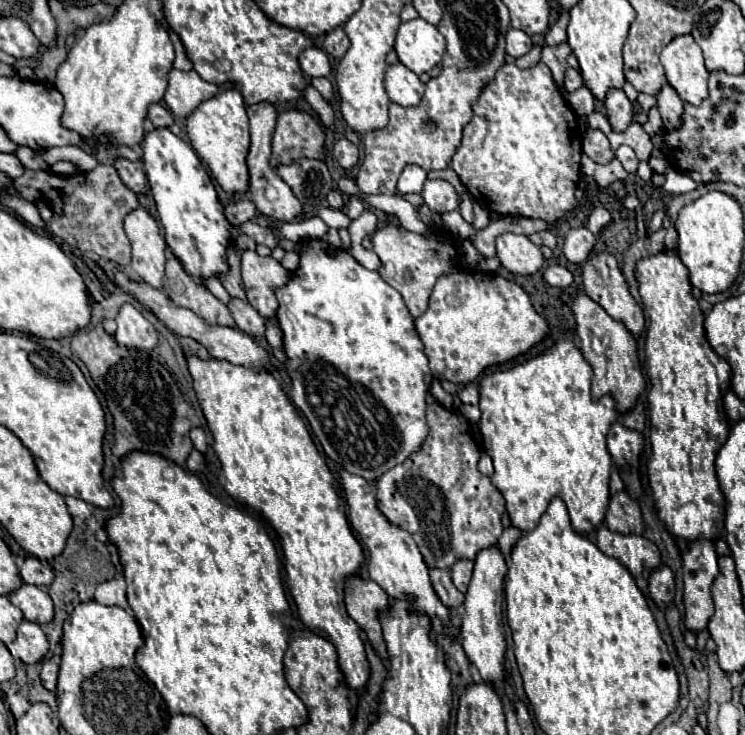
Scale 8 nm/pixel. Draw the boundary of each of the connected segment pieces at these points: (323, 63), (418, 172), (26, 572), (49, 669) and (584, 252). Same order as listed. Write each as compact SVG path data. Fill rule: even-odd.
M310 47L298 57L302 71L308 77L328 77L330 75L330 59L320 47Z
M408 165L398 179L398 193L400 195L420 193L424 181L426 181L426 171L420 169L418 165Z
M28 557L24 561L20 575L22 575L24 583L32 583L32 585L38 585L38 587L48 587L54 581L52 569L44 567L36 557Z
M54 655L48 661L44 661L44 665L42 665L40 679L42 679L42 683L44 683L44 687L48 691L54 691L56 689L56 679L58 679L58 669L60 669L58 665L60 665L60 657L58 655Z
M582 225L582 227L574 227L568 231L562 251L568 261L582 263L588 259L592 247L594 247L594 235L586 225Z

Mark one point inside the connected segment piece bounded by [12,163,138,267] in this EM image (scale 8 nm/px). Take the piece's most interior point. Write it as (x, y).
(88, 209)

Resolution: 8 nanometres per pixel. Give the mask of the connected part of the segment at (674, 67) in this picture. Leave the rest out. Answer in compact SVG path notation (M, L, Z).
M690 33L674 37L662 49L660 61L668 83L682 101L696 105L708 97L708 69L704 67L702 51Z

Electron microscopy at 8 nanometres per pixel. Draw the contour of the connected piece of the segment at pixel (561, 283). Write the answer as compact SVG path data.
M550 265L544 271L544 281L552 287L568 287L572 283L572 273L566 267Z

